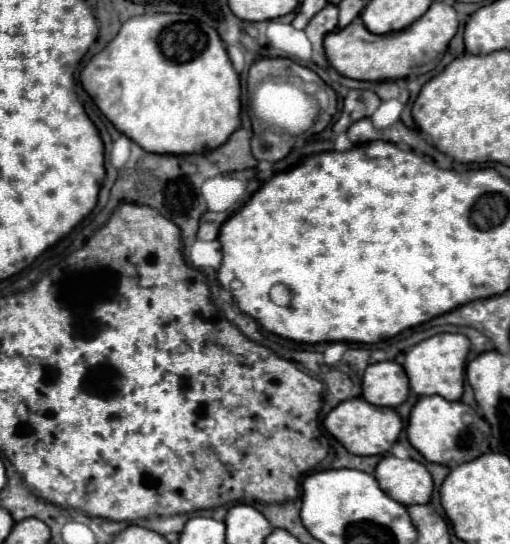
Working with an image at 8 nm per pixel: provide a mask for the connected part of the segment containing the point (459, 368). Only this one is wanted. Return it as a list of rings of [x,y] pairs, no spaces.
[[[439,333],[417,343],[411,351],[405,353],[403,361],[411,389],[419,397],[443,395],[443,399],[459,401],[463,395],[463,373],[465,373],[467,353],[469,353],[469,339],[459,333]]]

